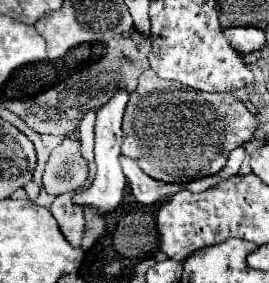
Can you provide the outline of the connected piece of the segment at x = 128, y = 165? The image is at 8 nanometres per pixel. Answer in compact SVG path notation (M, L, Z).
M120 157L122 163L122 171L130 183L131 192L140 203L144 205L154 205L160 203L162 199L168 199L170 195L174 195L176 191L182 189L182 185L178 183L164 183L164 181L156 181L150 175L146 175L132 159L128 157Z

